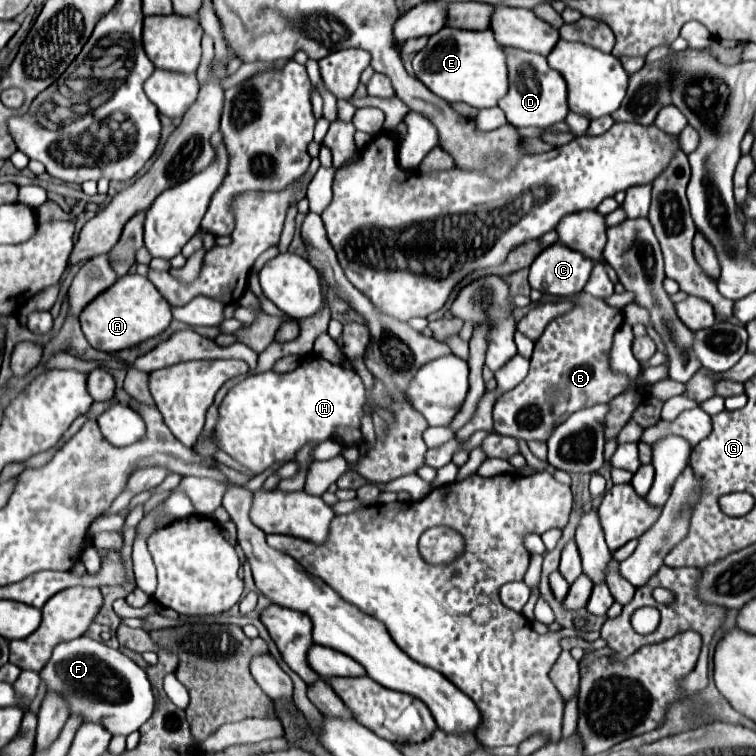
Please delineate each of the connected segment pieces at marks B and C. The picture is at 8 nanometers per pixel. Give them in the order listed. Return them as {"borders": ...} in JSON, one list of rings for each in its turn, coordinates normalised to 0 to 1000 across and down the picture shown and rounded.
{"borders":[[[[774,386],[766,389],[758,410],[729,423],[716,447],[708,452],[697,500],[655,532],[655,571],[694,585],[724,585],[729,571],[753,553],[750,548],[787,534],[800,534],[824,521],[832,511],[832,497],[811,492],[806,484],[811,442],[821,429],[821,410],[803,405],[798,397],[776,392]]],[[[737,320],[721,328],[702,349],[700,376],[716,389],[750,394],[771,384],[782,357],[784,344]]]]}

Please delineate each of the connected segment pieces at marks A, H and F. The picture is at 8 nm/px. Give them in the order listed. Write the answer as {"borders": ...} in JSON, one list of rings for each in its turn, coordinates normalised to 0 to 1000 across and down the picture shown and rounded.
{"borders":[[[[165,362],[147,381],[142,381],[142,386],[126,392],[126,397],[120,397],[120,402],[115,402],[104,415],[107,437],[115,452],[136,466],[157,466],[163,460],[197,450],[213,442],[224,431],[226,421],[229,418],[224,399],[192,365],[184,362]]],[[[401,474],[398,481],[388,492],[369,495],[364,489],[353,489],[340,497],[327,497],[321,505],[311,508],[295,526],[290,537],[290,558],[284,563],[284,574],[290,579],[292,593],[327,616],[332,624],[345,627],[361,611],[388,608],[393,595],[406,585],[427,585],[440,577],[446,563],[467,563],[475,566],[480,542],[483,542],[483,511],[470,489],[454,489],[427,474]]],[[[104,841],[94,849],[75,852],[67,873],[52,894],[62,907],[62,918],[73,915],[83,921],[91,944],[107,947],[110,958],[128,955],[149,974],[171,974],[184,966],[197,952],[205,934],[192,886],[163,862],[120,847],[118,841]]]]}

